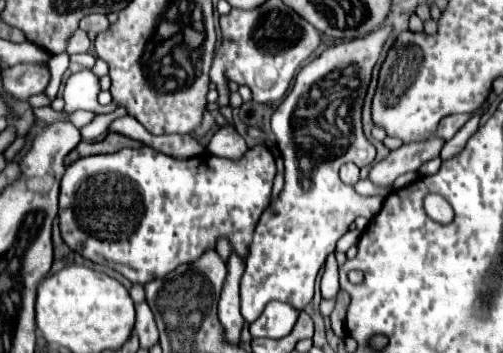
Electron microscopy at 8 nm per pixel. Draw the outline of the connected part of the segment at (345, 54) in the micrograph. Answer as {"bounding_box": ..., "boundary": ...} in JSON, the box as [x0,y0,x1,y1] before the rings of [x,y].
{"bounding_box":[241,24,391,316],"boundary":[[[385,24],[379,30],[355,38],[351,42],[329,46],[319,58],[309,62],[295,76],[295,84],[271,116],[271,130],[275,142],[285,160],[285,186],[279,196],[265,208],[255,228],[253,242],[249,246],[249,256],[245,262],[245,274],[241,278],[241,314],[259,316],[267,302],[279,300],[289,302],[297,310],[303,310],[313,298],[313,284],[319,268],[325,264],[327,254],[335,252],[337,240],[349,230],[349,224],[363,216],[371,220],[383,206],[381,196],[361,196],[353,186],[343,186],[339,180],[339,168],[347,162],[353,164],[371,164],[375,160],[375,146],[365,138],[361,126],[361,106],[367,94],[371,80],[371,70],[377,62],[377,56],[391,32],[391,26]]]}

